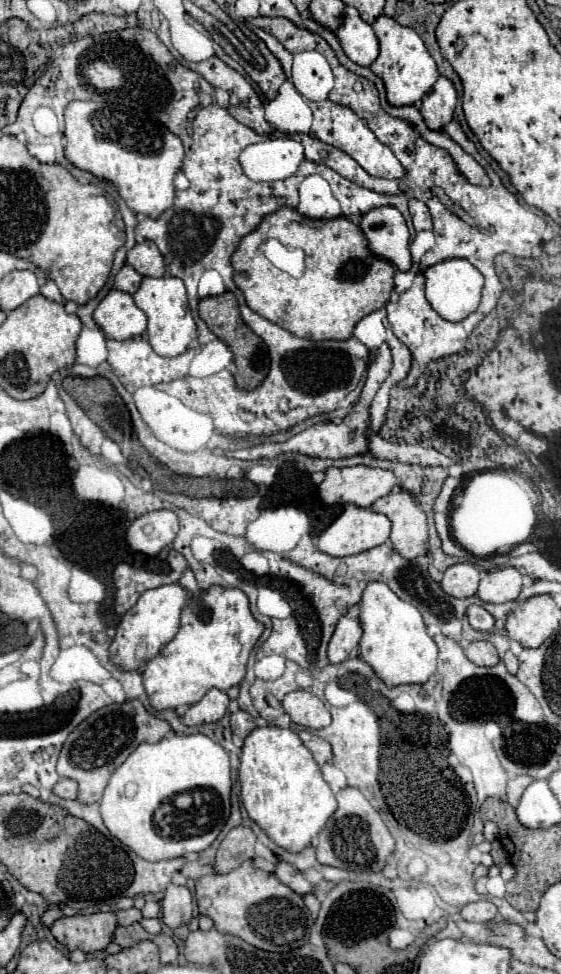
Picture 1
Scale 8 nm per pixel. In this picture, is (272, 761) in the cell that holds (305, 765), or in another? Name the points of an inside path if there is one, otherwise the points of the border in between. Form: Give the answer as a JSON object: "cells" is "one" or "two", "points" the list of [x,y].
{"cells":"one","points":[[290,762]]}

